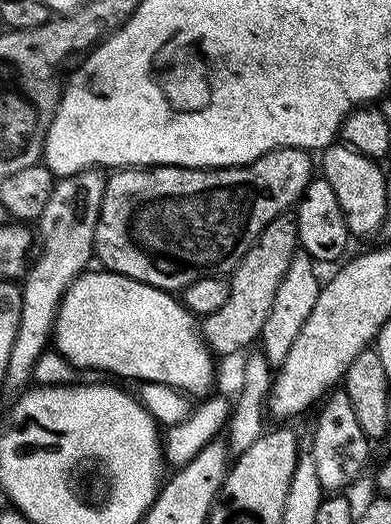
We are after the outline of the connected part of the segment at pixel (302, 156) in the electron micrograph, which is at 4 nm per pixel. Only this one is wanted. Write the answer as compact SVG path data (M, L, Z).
M288 145L282 149L272 149L271 152L263 154L259 159L255 159L250 165L237 165L233 169L188 169L178 165L146 165L144 167L126 167L114 169L105 177L105 190L101 210L98 211L98 223L94 229L94 241L92 252L97 252L97 257L102 261L104 268L110 273L127 275L139 283L147 283L156 289L166 291L184 290L186 284L195 281L199 277L206 275L228 274L239 263L239 259L255 243L255 239L271 223L271 219L288 214L296 206L298 199L303 195L307 183L315 176L315 161L304 149L296 149L293 145Z

